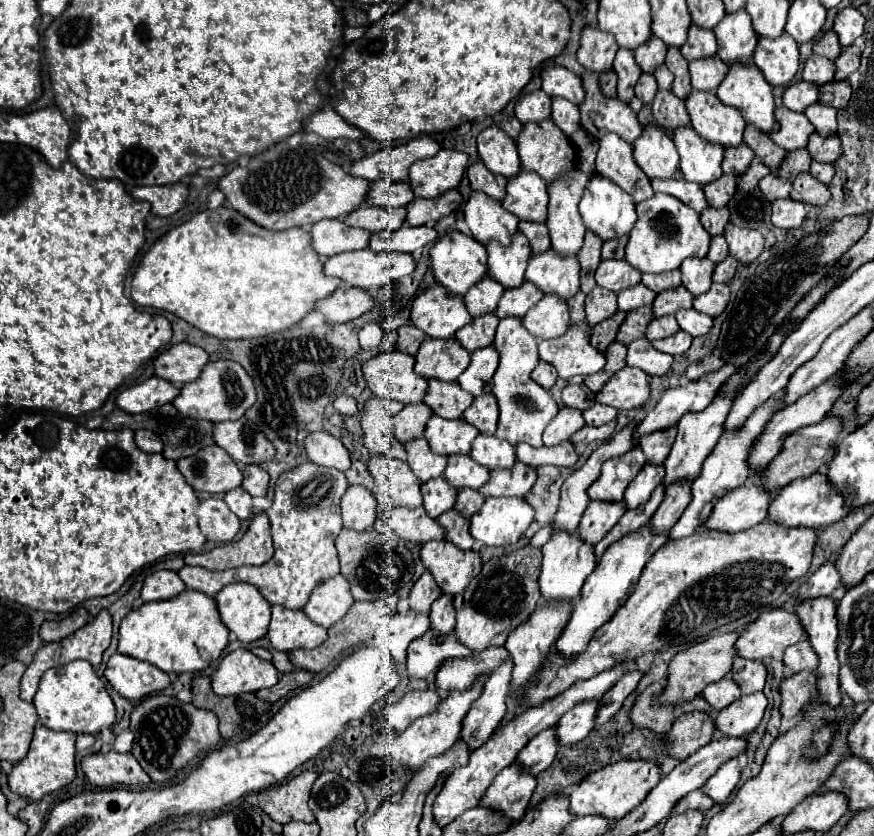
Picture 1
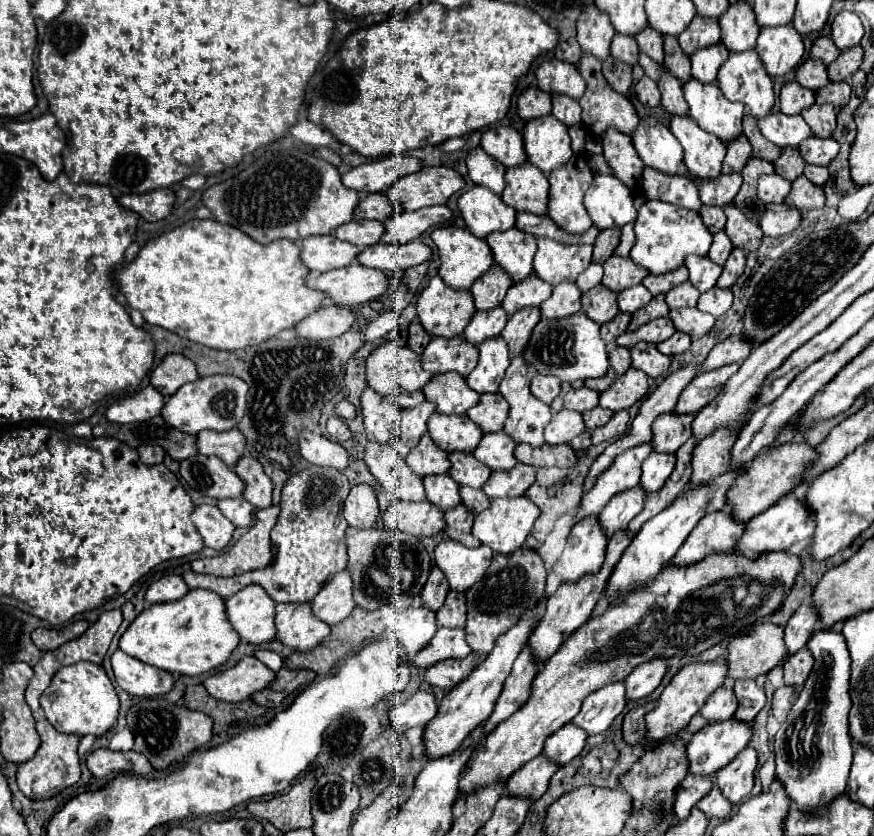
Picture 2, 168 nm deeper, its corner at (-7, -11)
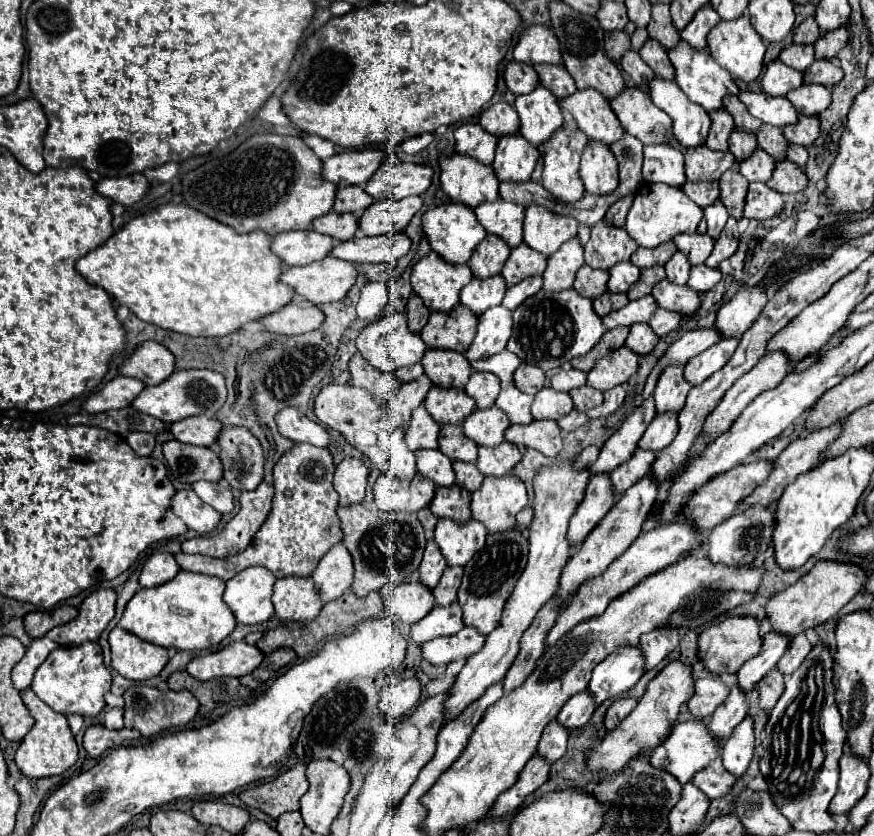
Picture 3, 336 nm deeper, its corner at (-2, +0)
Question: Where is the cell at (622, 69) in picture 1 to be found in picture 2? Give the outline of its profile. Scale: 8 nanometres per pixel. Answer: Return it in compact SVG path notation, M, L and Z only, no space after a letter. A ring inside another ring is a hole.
M615 33L615 39L611 43L611 55L617 57L619 61L623 61L623 63L635 67L637 65L637 55L639 55L639 47L635 43L635 37Z

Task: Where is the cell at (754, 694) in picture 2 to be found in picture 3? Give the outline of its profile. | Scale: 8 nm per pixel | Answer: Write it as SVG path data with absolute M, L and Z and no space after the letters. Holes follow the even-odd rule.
M734 684L730 690L730 696L712 714L708 728L714 732L714 736L720 736L720 740L726 740L726 736L730 736L730 732L746 718L746 714L748 714L746 694L738 688L738 684Z

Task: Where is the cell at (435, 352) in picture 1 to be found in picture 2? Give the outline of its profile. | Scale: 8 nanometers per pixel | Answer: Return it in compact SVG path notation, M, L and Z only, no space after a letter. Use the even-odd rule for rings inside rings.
M457 335L455 339L431 337L421 355L421 361L423 369L431 373L457 371L461 377L467 377L469 371L473 371L477 365L477 355L477 347L471 347L471 343L463 339L463 335Z

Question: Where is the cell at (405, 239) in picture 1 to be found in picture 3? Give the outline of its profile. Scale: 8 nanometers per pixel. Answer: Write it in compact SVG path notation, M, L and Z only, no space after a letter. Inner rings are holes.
M386 234L386 236L356 236L348 242L340 242L334 246L332 256L348 262L386 262L394 264L412 248L412 240L400 234Z

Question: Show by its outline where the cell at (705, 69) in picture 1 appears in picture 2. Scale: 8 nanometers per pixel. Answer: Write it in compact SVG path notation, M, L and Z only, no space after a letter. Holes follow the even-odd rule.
M721 41L715 47L703 47L703 51L695 51L695 55L691 55L691 75L701 83L717 81L717 69L723 65L727 55L729 51Z

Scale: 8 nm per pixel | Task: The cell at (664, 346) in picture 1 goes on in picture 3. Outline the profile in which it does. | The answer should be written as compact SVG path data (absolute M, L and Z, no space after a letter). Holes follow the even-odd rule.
M660 308L654 314L654 320L650 320L650 326L658 336L666 336L680 328L680 320L682 320L682 316L678 316L676 312L668 312L668 310Z

